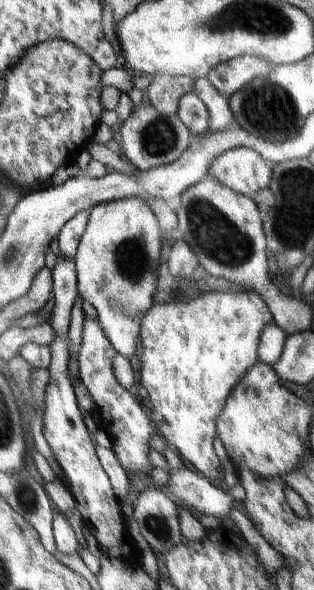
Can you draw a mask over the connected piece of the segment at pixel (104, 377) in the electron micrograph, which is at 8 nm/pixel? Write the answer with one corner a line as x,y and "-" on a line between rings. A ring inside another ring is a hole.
85,318
82,342
78,350
78,378
92,395
96,403
96,411
99,412
102,421
102,429
111,437
111,449
117,456
120,466
126,471
129,479
137,474
148,474
152,471
152,463
149,461
148,440
157,433
150,417
147,405
127,391
115,379
112,370
112,359
117,354
116,349
105,337
101,324
97,320

